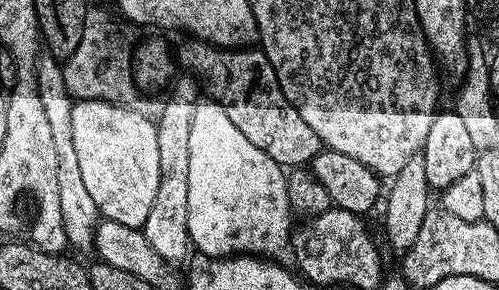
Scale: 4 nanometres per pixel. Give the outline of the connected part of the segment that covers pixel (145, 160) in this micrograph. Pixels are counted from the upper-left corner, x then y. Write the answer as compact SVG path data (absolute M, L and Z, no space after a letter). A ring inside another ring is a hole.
M80 99L73 104L72 140L76 149L77 164L80 165L81 180L89 196L96 203L102 219L111 219L125 227L142 228L148 221L156 188L160 185L160 152L156 141L158 124L142 111L120 103L109 103L103 99Z

